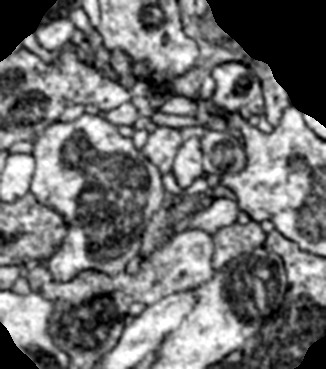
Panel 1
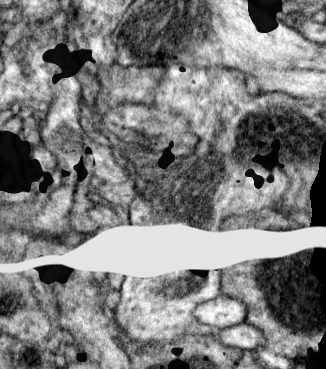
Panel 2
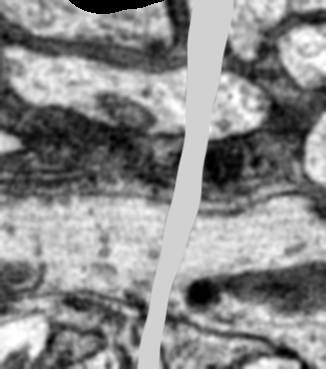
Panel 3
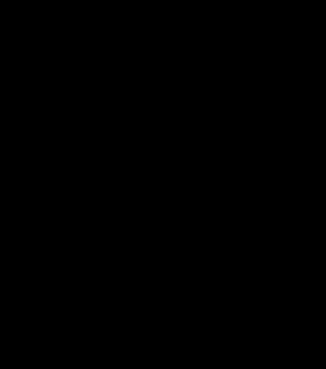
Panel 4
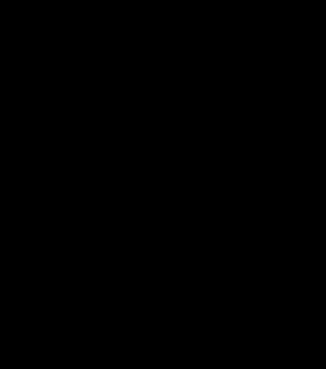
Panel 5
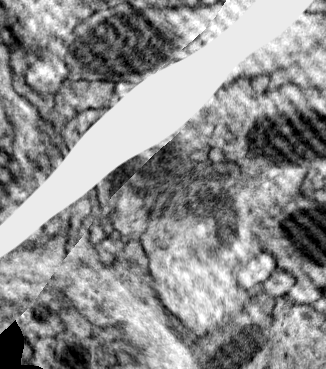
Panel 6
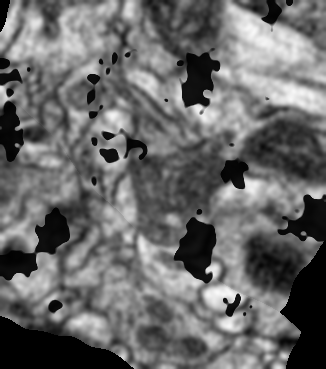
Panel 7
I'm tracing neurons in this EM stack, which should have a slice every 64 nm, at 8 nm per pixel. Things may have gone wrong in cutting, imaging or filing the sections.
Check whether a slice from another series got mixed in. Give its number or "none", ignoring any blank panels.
3

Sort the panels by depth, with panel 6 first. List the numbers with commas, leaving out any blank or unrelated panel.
6, 2, 7, 1

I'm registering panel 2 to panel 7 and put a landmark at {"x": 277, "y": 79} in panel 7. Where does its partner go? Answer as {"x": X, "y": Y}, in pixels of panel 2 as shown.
{"x": 264, "y": 66}

